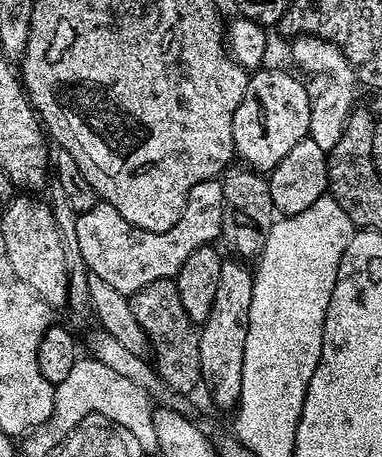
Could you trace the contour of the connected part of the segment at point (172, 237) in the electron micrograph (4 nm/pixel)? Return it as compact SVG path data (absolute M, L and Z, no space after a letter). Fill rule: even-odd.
M206 179L193 185L193 189L189 189L185 213L181 213L177 225L173 225L173 229L165 229L165 233L149 233L129 225L113 205L102 201L96 201L93 209L78 215L75 228L77 249L88 272L130 297L145 289L145 285L153 285L153 281L174 279L193 249L212 246L222 236L223 184L219 179Z

